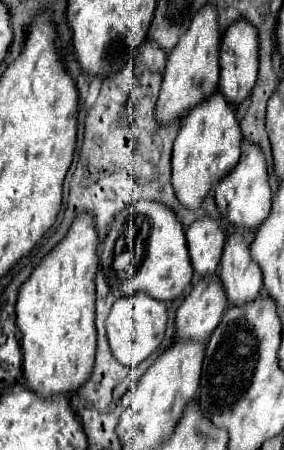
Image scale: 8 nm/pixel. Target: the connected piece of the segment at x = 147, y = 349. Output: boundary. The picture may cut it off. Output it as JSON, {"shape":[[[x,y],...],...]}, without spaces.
{"shape":[[[143,292],[135,294],[135,296],[121,296],[113,304],[111,314],[109,314],[107,322],[105,322],[105,328],[107,328],[107,340],[109,340],[113,356],[123,366],[137,368],[147,356],[151,356],[159,348],[159,344],[161,344],[161,340],[165,336],[167,306],[165,306],[165,302],[149,298]]]}

